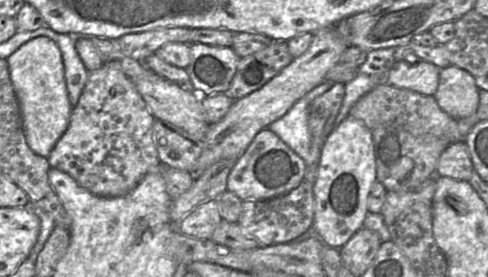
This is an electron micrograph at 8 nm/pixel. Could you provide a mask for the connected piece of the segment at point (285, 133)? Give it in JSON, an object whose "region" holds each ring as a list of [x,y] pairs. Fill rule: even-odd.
{"region":[[[323,81],[299,99],[284,116],[268,126],[305,161],[307,166],[312,164],[310,153],[312,135],[308,125],[308,106],[316,97],[328,91],[333,83],[335,82]]]}

